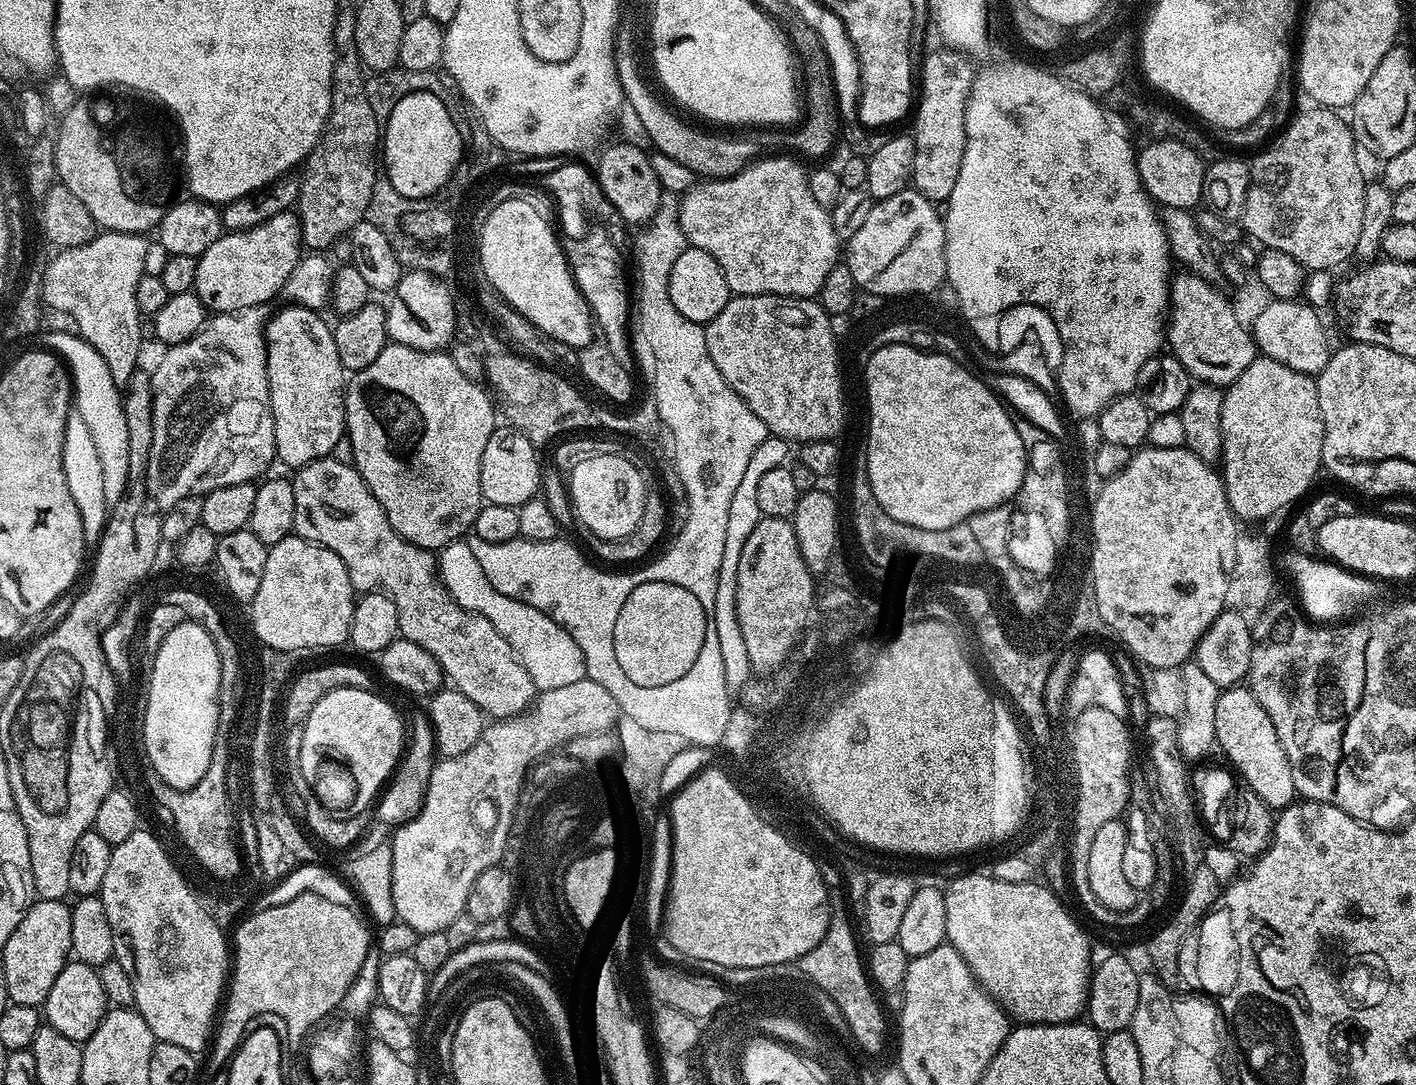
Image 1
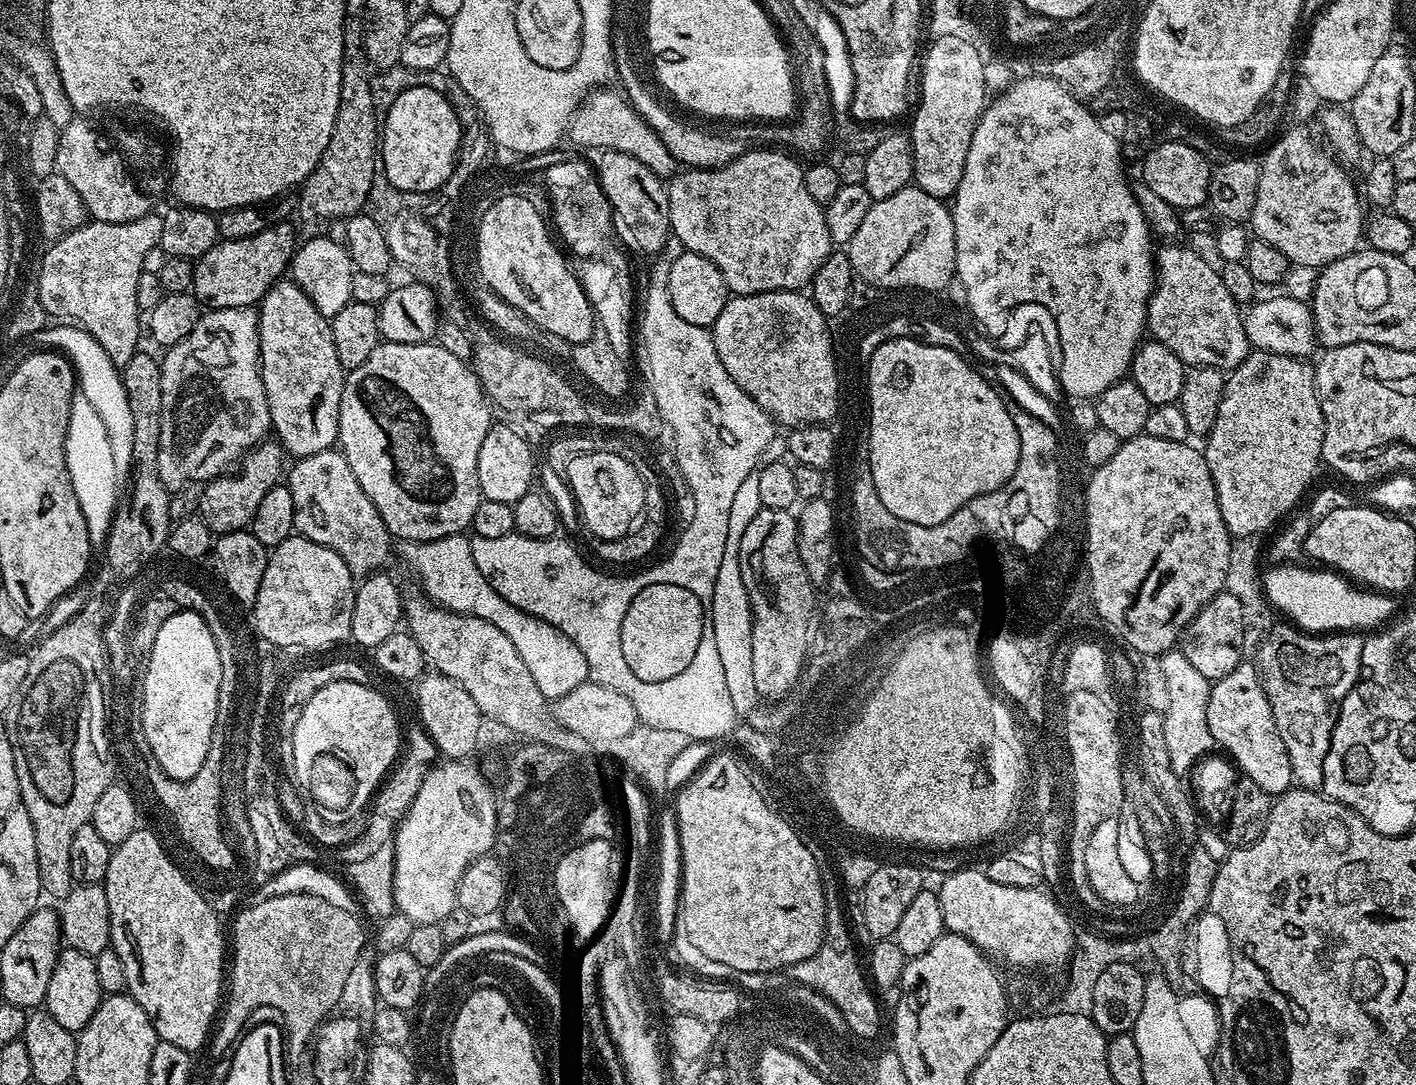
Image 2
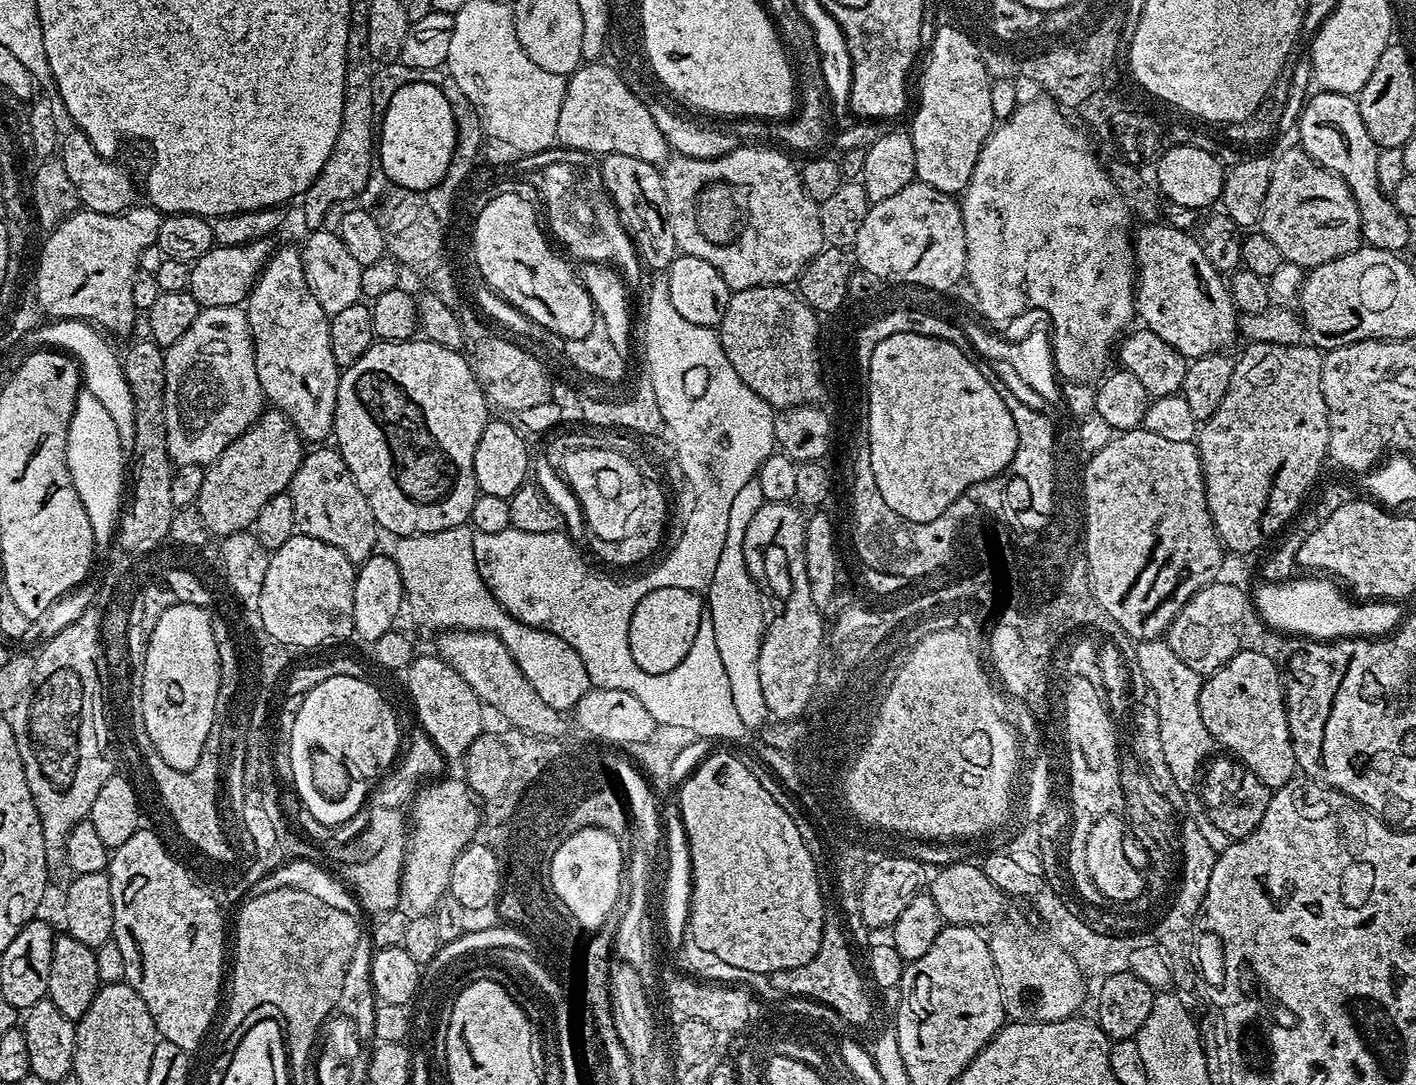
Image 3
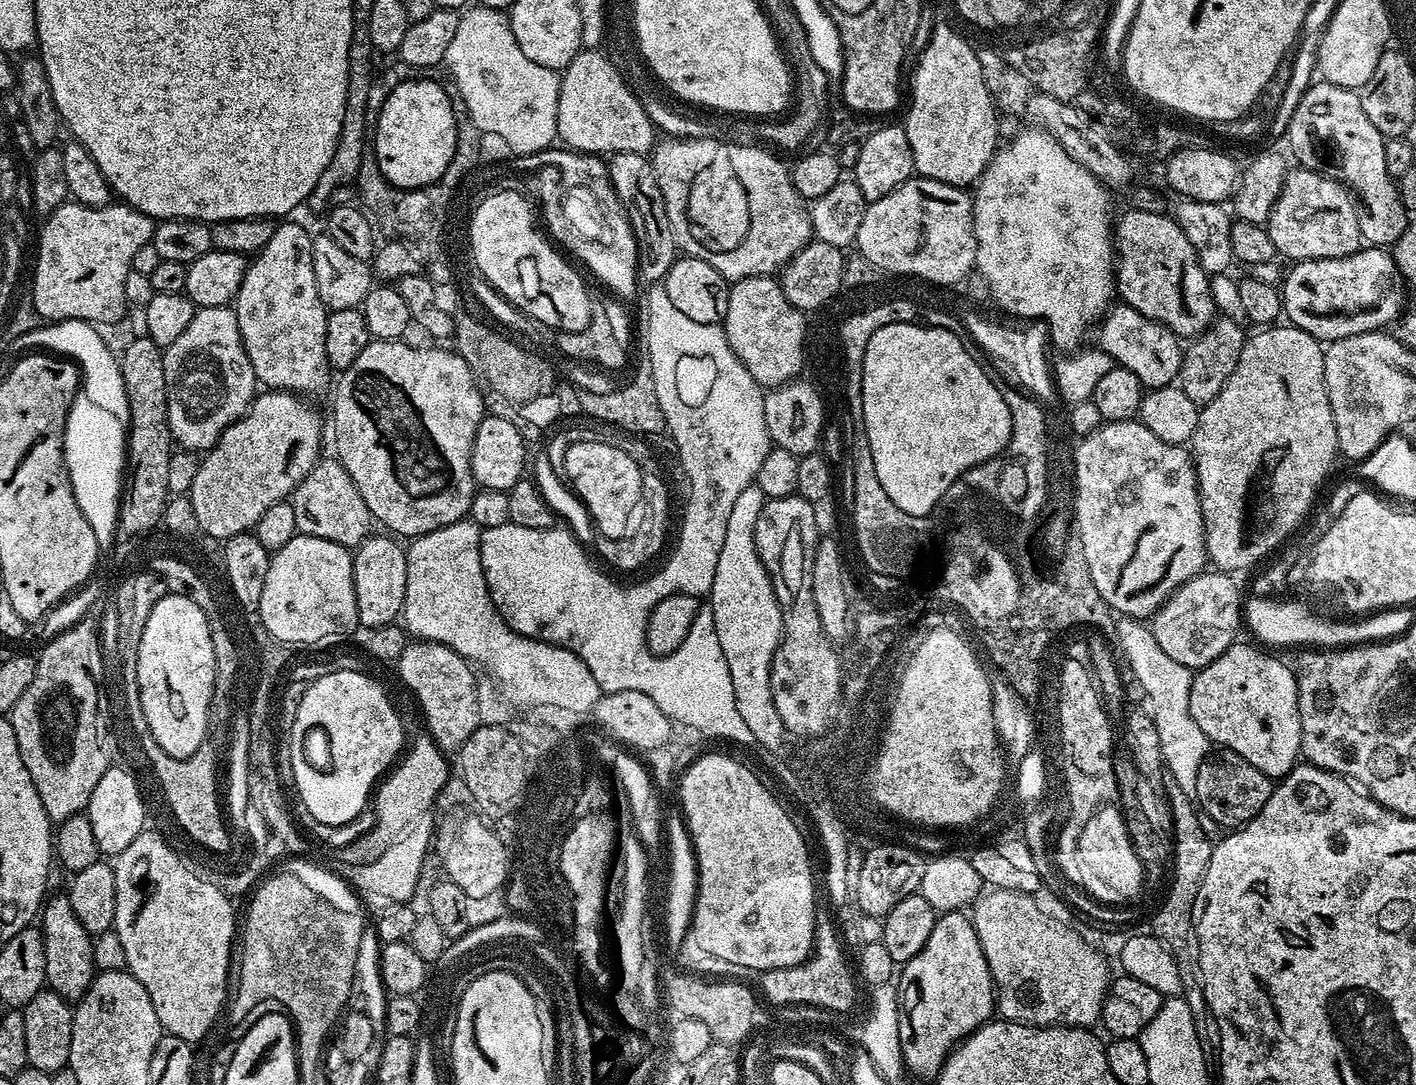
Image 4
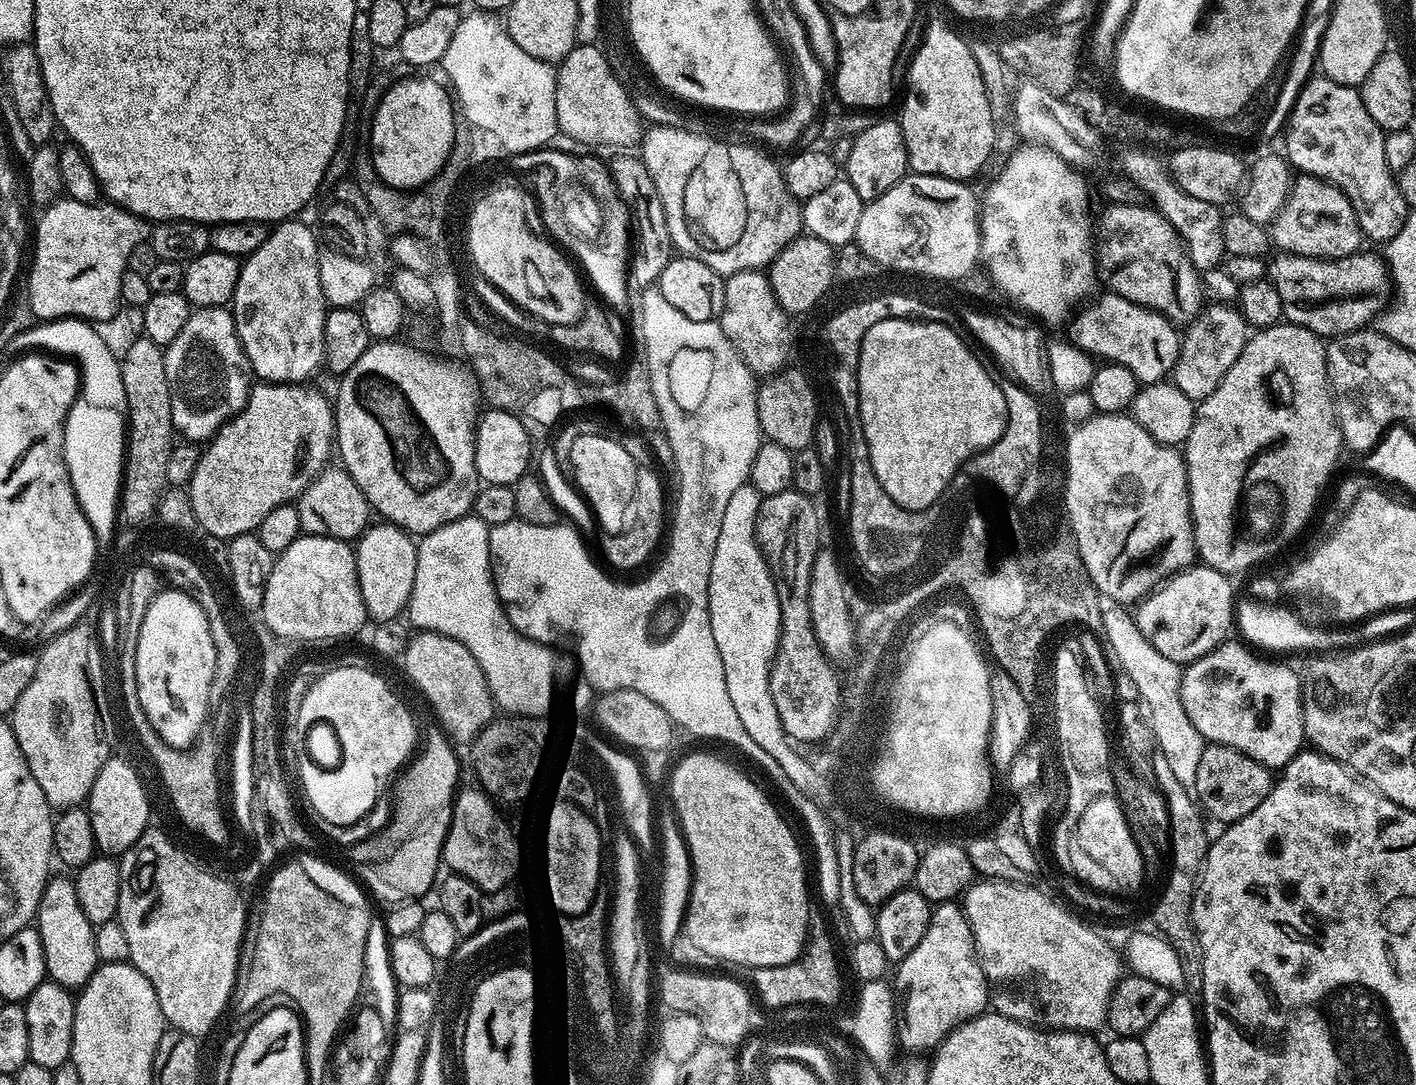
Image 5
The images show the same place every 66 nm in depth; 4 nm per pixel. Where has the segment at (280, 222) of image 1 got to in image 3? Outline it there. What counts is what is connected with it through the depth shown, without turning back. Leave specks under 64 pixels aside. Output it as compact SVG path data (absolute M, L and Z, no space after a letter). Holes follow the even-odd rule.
M271 239L250 242L246 246L214 246L196 263L191 265L188 274L187 291L191 292L201 309L206 308L235 308L247 301L253 284L260 277L269 256L274 251Z

